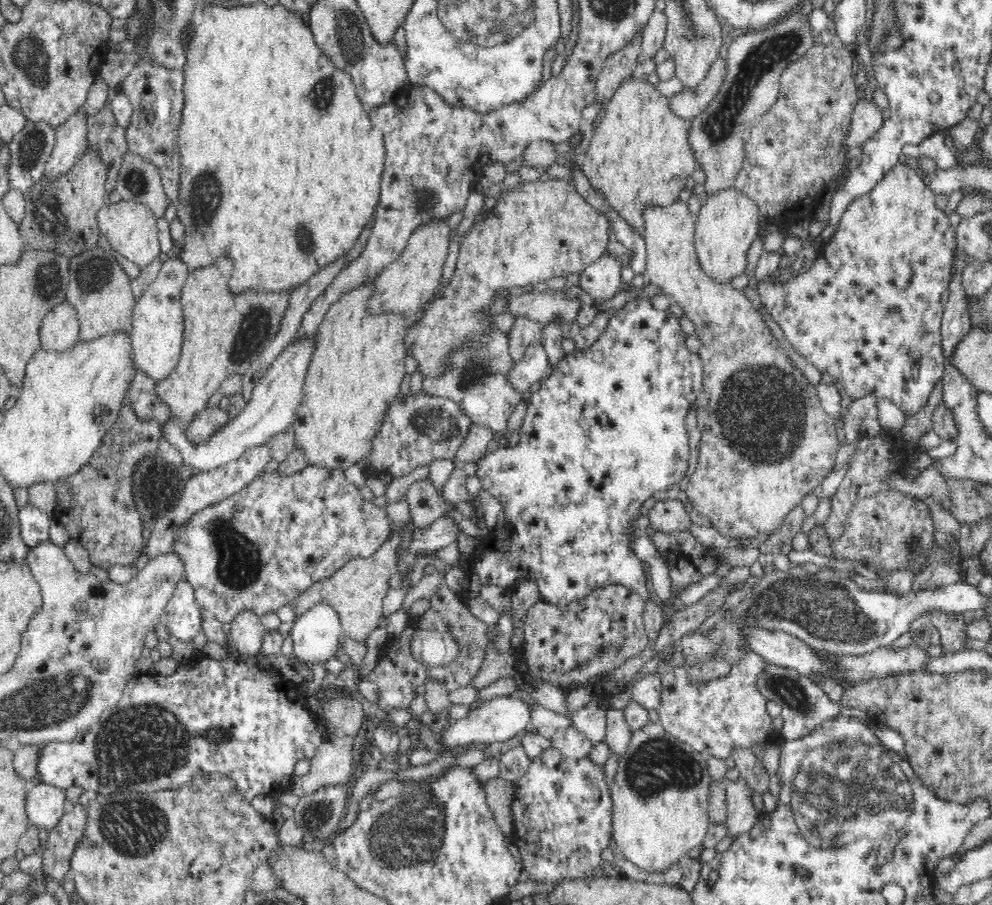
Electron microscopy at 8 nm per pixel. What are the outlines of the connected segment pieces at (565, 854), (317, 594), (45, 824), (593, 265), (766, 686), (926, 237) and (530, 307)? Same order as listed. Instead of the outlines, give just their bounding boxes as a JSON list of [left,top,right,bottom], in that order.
[[512,746,612,885],[294,518,419,641],[25,782,65,833],[580,252,621,304],[754,663,840,739],[757,160,959,417],[506,291,580,326]]

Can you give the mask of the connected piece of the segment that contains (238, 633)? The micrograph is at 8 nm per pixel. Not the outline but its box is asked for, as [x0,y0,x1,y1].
[229,609,265,656]

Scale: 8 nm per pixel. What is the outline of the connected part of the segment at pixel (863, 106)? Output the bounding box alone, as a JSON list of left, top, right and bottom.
[844,100,884,150]

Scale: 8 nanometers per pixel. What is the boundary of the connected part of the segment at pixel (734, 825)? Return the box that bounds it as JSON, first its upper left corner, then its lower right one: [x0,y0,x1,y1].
[723,779,759,840]

